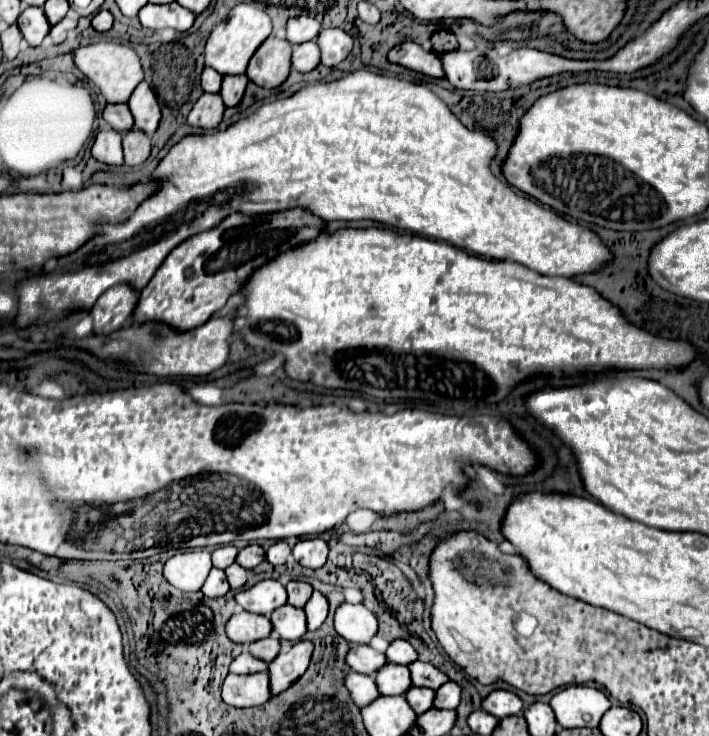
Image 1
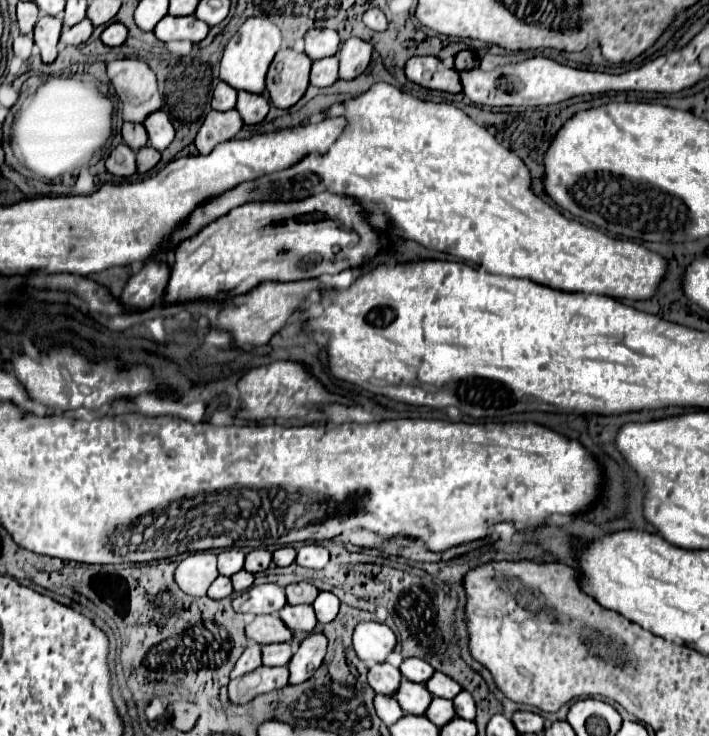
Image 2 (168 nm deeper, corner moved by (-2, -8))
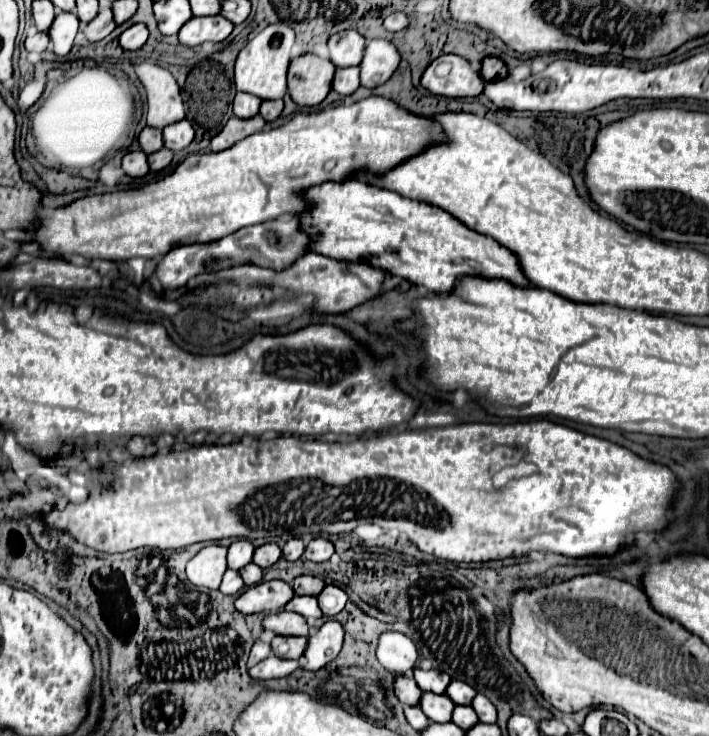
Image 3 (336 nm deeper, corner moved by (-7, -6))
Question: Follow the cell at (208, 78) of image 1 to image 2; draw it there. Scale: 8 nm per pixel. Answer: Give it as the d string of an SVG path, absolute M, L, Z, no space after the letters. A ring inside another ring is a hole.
M219 81L215 91L213 91L213 99L211 99L211 107L217 111L229 111L235 107L237 101L237 89L229 87L227 83Z

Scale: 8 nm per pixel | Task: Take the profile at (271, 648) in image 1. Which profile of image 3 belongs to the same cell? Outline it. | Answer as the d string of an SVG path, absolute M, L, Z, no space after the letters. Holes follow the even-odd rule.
M278 635L272 639L272 653L282 659L300 659L304 655L308 639L306 637L284 637Z

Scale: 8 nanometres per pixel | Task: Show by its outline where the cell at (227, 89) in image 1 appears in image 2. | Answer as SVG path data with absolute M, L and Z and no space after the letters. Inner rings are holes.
M239 91L237 93L237 107L235 107L243 119L245 125L255 125L261 123L269 111L269 103L263 95L249 93L249 91Z

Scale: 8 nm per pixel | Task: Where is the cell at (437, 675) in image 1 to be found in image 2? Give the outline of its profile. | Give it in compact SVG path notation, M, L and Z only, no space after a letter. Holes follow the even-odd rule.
M435 673L427 683L425 683L427 691L433 695L433 697L445 697L445 699L453 699L461 687L447 675L443 673Z

